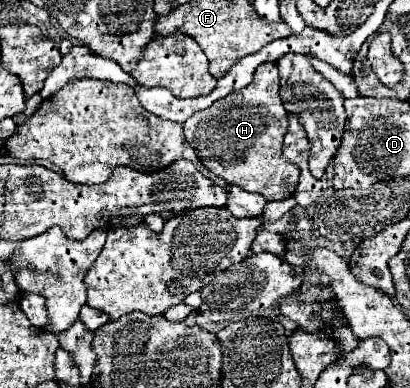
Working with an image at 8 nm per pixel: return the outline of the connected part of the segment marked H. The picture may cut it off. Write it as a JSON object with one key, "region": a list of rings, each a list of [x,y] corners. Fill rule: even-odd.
{"region":[[[261,63],[249,87],[229,93],[211,107],[197,111],[183,123],[183,131],[201,163],[227,183],[235,183],[251,193],[261,193],[267,201],[281,201],[295,193],[299,169],[281,159],[287,111],[279,97],[279,71],[275,63]]]}

